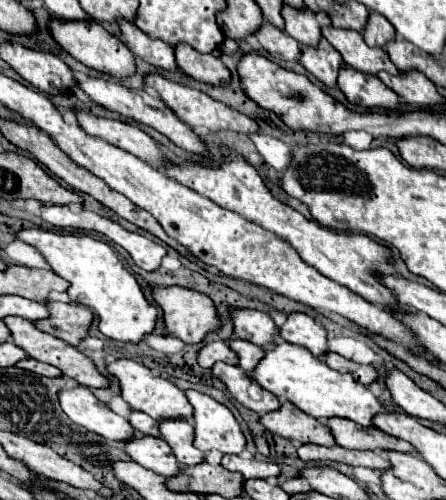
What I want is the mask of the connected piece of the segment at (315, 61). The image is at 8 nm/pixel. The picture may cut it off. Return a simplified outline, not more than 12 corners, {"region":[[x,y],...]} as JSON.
{"region":[[321,37],[301,47],[299,63],[327,87],[337,83],[341,55]]}

